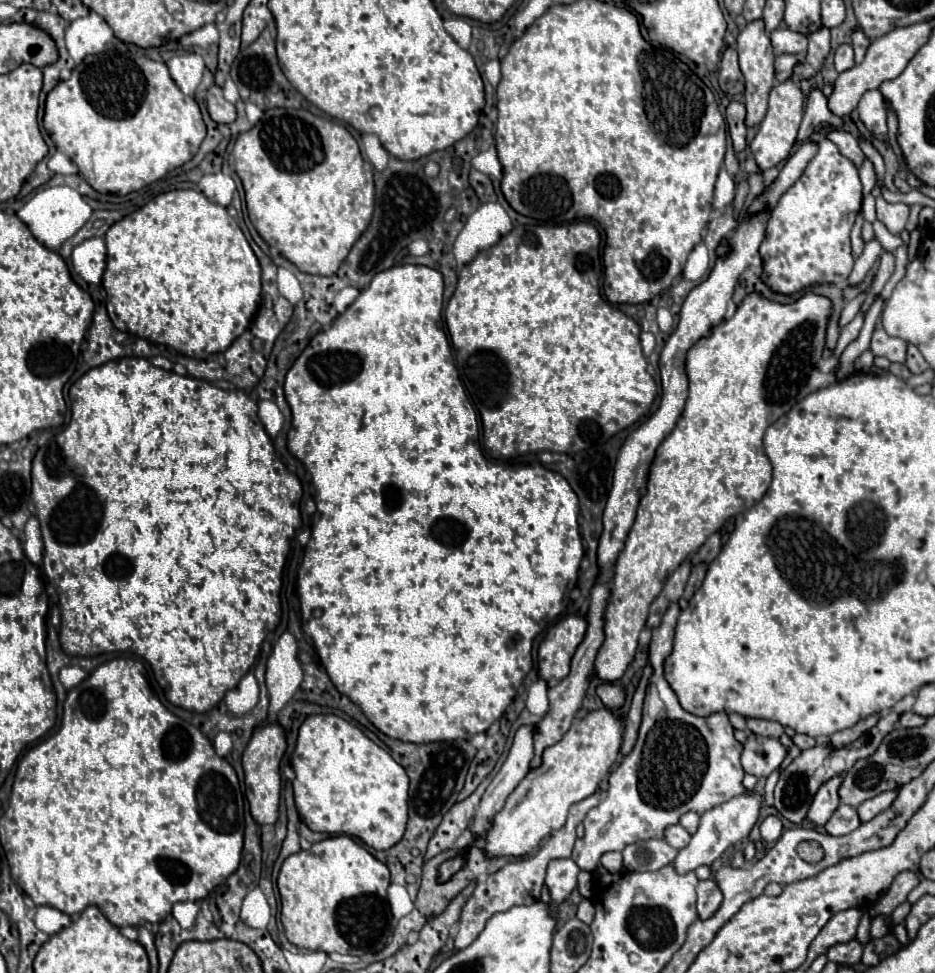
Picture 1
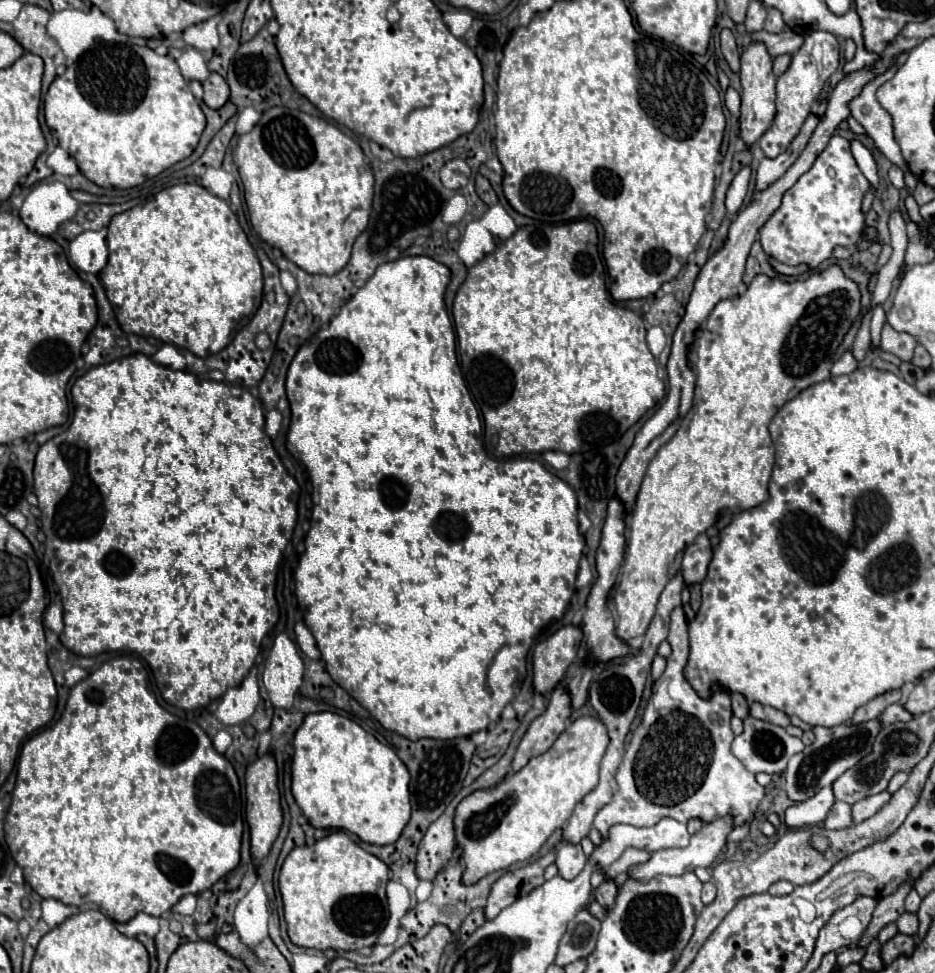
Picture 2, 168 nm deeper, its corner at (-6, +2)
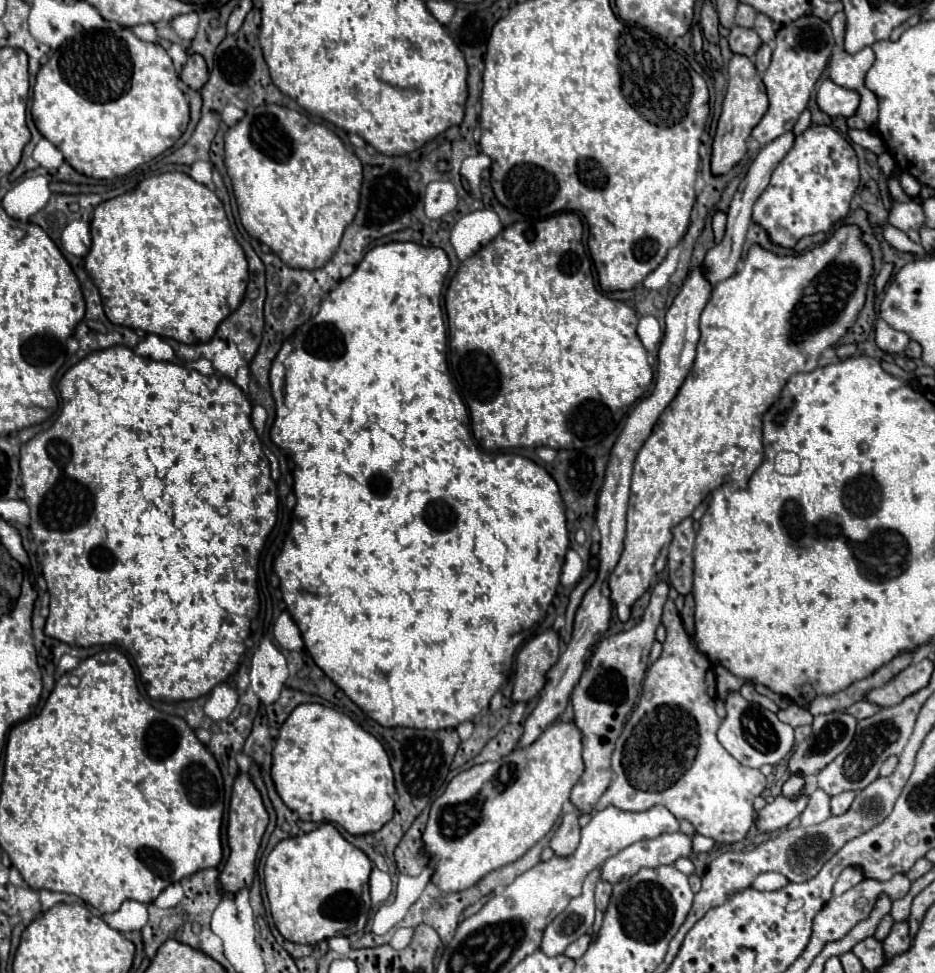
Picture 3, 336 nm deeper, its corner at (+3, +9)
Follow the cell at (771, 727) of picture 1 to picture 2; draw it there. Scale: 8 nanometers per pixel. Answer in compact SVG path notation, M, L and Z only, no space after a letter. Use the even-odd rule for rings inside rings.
M752 702L750 704L750 714L756 716L756 718L760 718L760 720L768 720L772 724L778 724L782 728L786 728L790 724L790 718L784 712L776 710L776 708L770 708L770 706L764 706L760 702Z

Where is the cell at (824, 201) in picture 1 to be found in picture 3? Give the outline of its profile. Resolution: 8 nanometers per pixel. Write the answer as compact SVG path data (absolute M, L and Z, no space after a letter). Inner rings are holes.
M811 125L805 133L797 135L793 149L785 155L785 159L777 165L771 175L769 187L757 199L753 207L753 223L763 227L771 239L771 243L791 249L799 239L815 233L829 233L833 225L849 215L849 203L859 187L859 167L857 155L847 139L839 135L837 129L827 125Z

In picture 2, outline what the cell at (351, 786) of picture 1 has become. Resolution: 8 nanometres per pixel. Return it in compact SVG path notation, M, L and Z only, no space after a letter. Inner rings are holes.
M334 712L308 714L302 726L294 734L292 756L292 796L308 822L314 828L334 828L356 834L362 842L370 844L394 844L410 820L410 774L396 752L380 744L354 720Z

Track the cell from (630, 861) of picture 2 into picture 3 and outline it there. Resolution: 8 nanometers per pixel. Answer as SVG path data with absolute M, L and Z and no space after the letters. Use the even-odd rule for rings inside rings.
M601 867L593 869L585 883L583 883L583 893L575 897L567 909L557 915L543 933L541 941L541 951L549 957L561 955L567 945L577 941L583 933L589 933L595 921L595 901L593 901L593 891L597 881L601 879Z

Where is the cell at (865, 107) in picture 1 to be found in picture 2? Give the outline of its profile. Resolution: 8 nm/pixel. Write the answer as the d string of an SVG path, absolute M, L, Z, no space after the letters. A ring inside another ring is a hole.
M902 53L897 57L895 63L890 66L883 74L876 76L872 82L868 82L862 92L848 102L850 116L858 120L866 134L874 140L876 148L896 166L900 166L904 172L908 172L904 158L900 154L900 146L894 140L894 130L892 130L892 118L890 114L880 106L876 100L876 88L882 86L884 82L893 78L897 70L906 62L908 53Z

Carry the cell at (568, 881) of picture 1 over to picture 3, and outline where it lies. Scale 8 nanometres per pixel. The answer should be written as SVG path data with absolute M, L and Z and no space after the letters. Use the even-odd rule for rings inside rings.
M575 811L563 815L561 825L549 843L549 847L553 849L553 853L557 857L571 857L571 853L575 853L575 849L579 845L579 829L581 829L579 815Z

